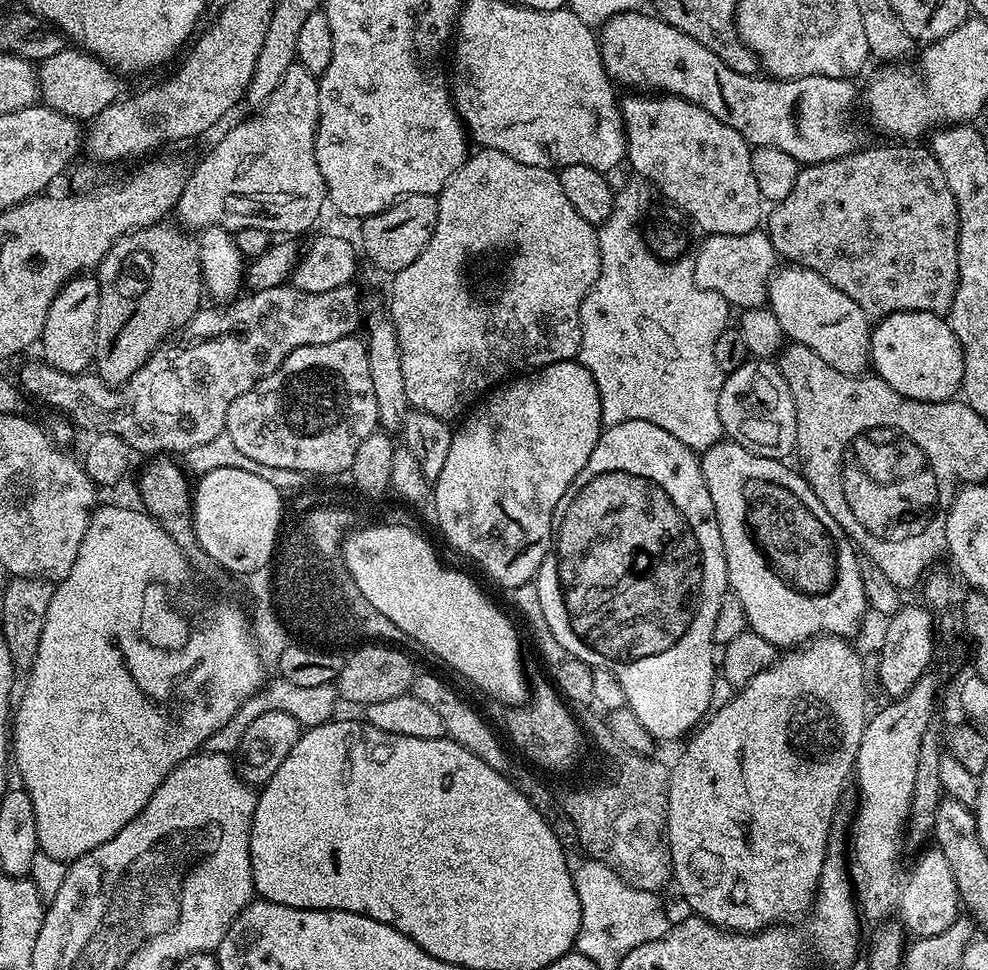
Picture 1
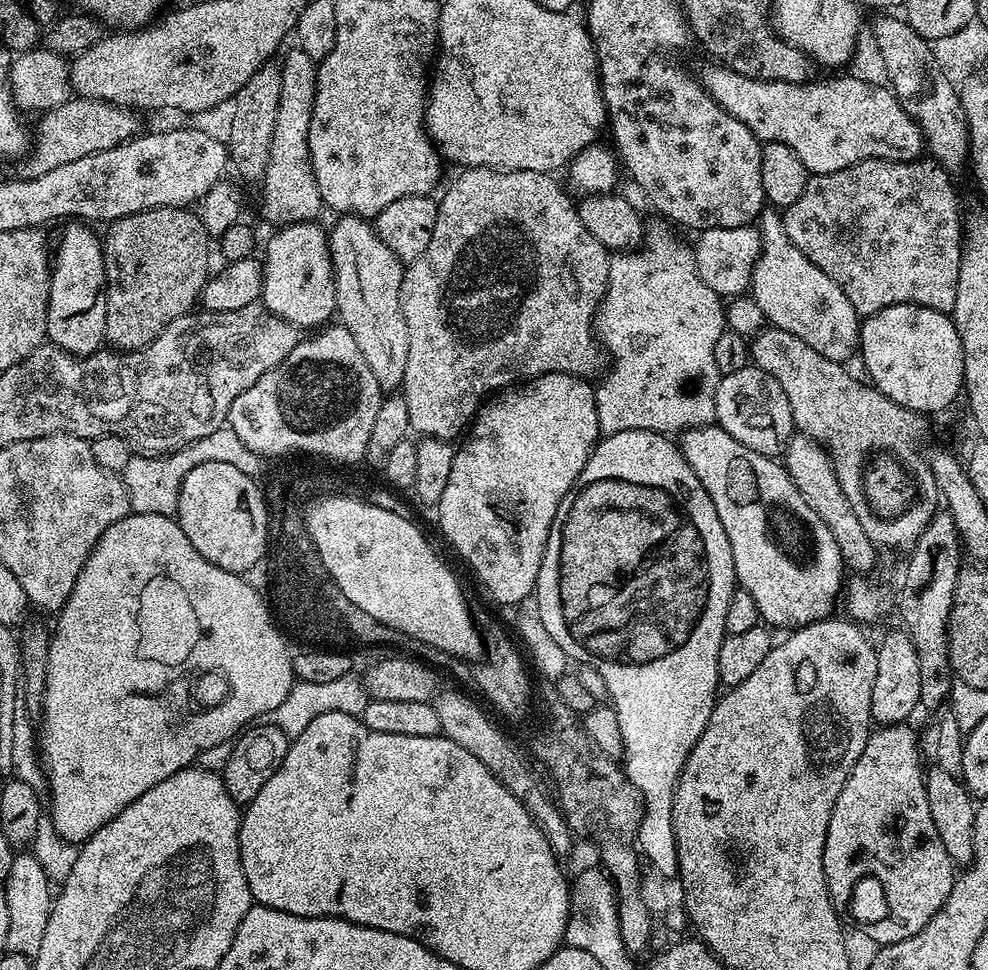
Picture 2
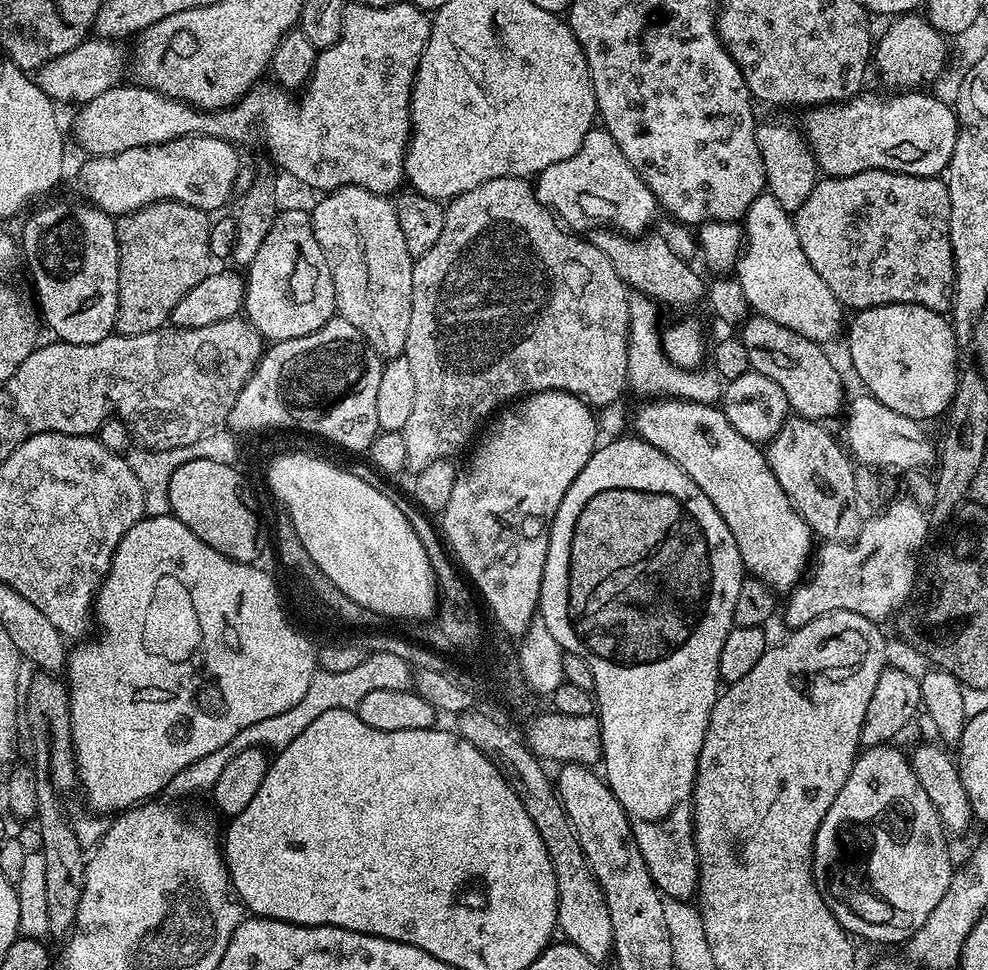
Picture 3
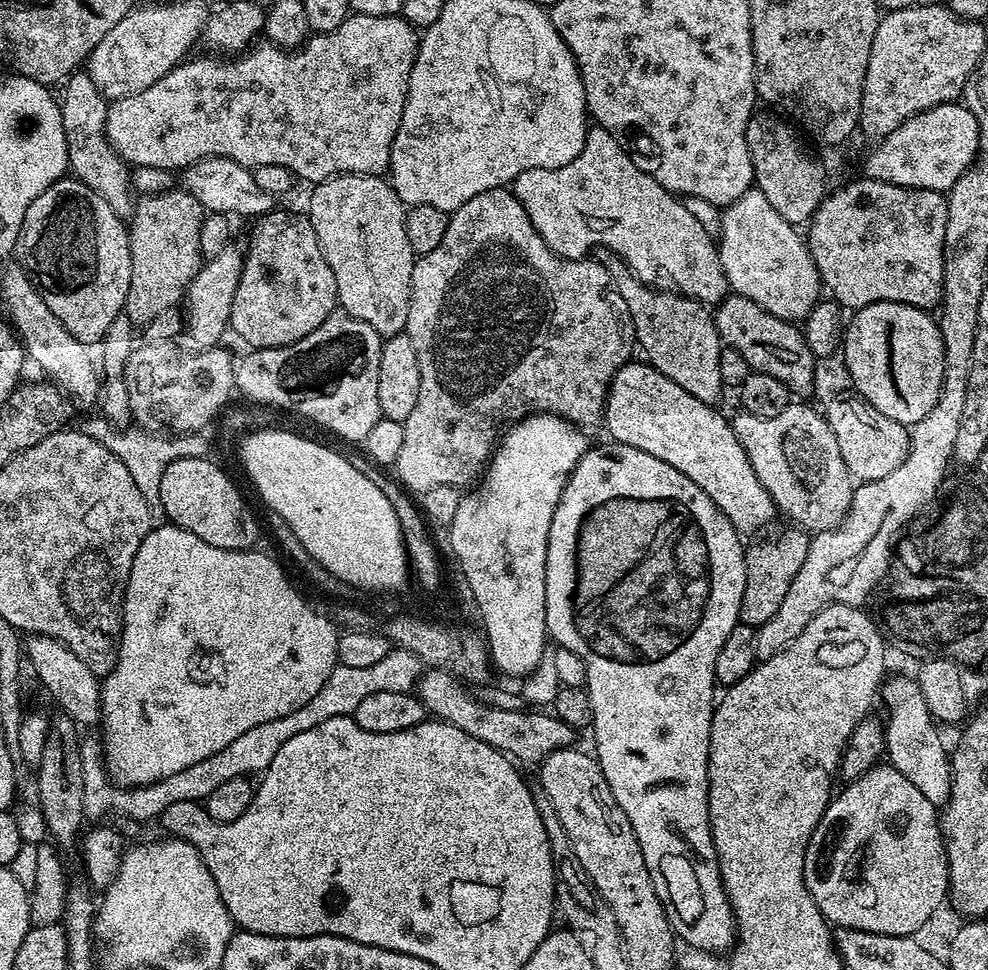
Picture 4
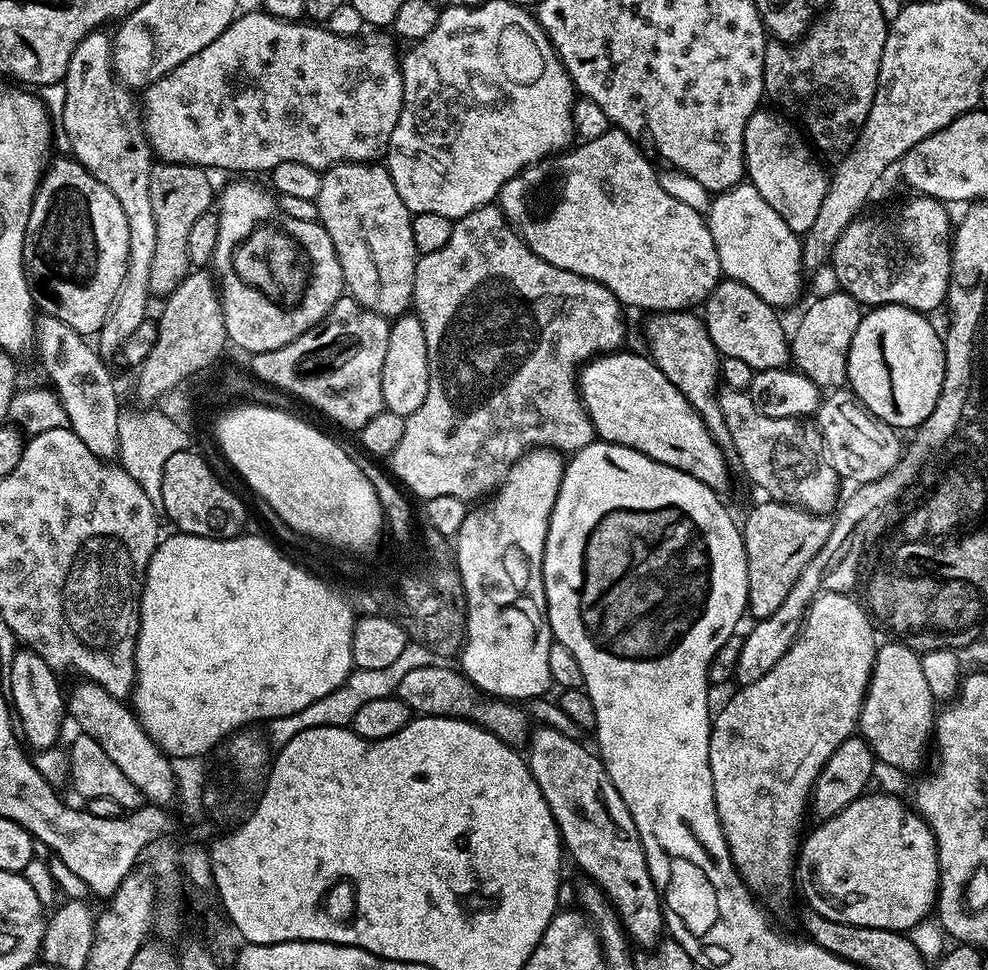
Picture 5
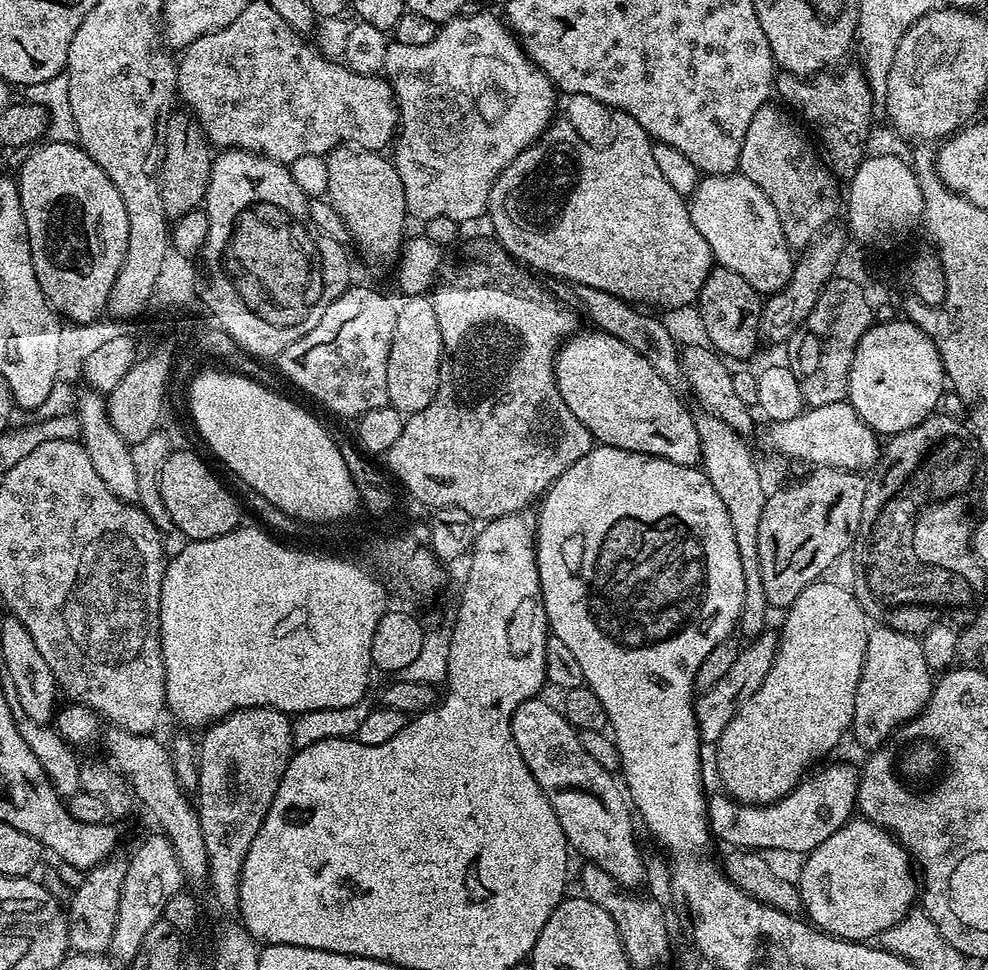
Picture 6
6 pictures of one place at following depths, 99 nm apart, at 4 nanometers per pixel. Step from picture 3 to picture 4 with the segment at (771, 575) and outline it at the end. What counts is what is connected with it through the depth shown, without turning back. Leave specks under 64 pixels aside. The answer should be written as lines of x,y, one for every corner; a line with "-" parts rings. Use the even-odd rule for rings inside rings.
629,362
614,374
612,384
608,388
608,398
604,402
603,427
608,427
608,432
617,444
634,446
638,450
646,450
646,454
654,454
654,458
662,458
674,470
686,474
694,486
698,486
726,514
726,518
736,527
741,534
756,532
764,528
775,516
778,516
776,504
770,498
766,486
758,482
754,474
754,466
750,466
750,458
742,450
742,442
734,434
729,417
723,416
713,405
694,398
694,394
686,394
678,382
670,382
666,374
662,374
647,362

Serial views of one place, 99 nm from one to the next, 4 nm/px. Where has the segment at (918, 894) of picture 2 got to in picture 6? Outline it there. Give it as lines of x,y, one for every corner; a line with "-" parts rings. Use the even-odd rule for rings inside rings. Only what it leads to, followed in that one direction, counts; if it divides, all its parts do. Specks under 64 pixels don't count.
849,820
803,860
798,877
803,911
829,936
871,941
890,930
917,903
918,876
912,857
892,833
869,820

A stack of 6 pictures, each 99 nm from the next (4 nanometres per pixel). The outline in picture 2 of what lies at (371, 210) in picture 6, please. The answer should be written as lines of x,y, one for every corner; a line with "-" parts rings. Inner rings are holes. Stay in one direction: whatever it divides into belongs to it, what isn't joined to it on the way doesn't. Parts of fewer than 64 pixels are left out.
341,215
340,220
328,232
328,249
332,255
332,280
336,284
336,312
340,315
339,323
350,335
354,337
354,342
358,342
358,350
362,350
362,358
366,358
366,366
370,366
370,374
374,374
374,378
378,378
378,386
385,393
392,394
403,385
404,375
406,374
406,358
410,354
410,330
406,330
406,318
402,310
402,282
404,281
405,261
399,260
394,254
394,250
390,250
390,246
386,246
386,242
382,242
382,238
378,238
375,227
365,217

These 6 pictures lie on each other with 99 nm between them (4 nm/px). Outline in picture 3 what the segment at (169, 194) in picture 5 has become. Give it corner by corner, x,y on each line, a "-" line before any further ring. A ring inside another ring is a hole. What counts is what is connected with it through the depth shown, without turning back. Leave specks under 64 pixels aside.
163,200
119,217
116,237
120,243
120,269
115,331
121,336
133,336
165,327
174,306
209,274
209,213
177,200

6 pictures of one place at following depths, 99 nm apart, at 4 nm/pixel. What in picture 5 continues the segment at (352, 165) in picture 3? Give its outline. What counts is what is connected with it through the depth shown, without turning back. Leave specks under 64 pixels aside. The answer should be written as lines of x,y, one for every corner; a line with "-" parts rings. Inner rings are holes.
255,10
237,15
232,25
210,46
198,50
198,54
186,58
174,70
170,70
157,80
149,84
142,92
142,123
144,136
153,153
161,161
170,164
194,164
197,168
213,170
212,168
225,168
232,174
256,174
252,172
267,173
278,162
302,162
305,166
317,170
327,170
336,164
349,162
376,162
387,153
390,134
394,134
394,126
398,126
398,118
402,114
404,105
404,79
400,73
401,57
396,56
396,48
384,37
384,34
376,34
373,40
351,40
348,36
335,36
327,32
327,27
317,26
312,22
293,22
274,18
270,13
263,10

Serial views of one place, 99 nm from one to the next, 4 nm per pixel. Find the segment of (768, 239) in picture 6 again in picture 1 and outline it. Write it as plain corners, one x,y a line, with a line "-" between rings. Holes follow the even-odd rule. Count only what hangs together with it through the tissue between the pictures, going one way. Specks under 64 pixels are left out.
794,263
777,267
768,284
767,307
772,309
778,322
782,322
782,330
789,341
810,346
810,350
814,350
822,362
830,362
834,370
851,376
863,376
869,371
872,359
870,318
854,298
846,298
846,294
842,294
838,286
830,286
822,274

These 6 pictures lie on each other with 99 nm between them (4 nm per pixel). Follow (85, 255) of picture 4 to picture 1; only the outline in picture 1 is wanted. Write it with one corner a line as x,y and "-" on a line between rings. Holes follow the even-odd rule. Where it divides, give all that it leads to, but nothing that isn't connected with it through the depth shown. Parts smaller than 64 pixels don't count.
92,274
73,276
60,289
46,314
44,332
39,339
39,343
44,344
43,359
51,368
73,374
89,371
96,355
96,319
99,301
100,284

